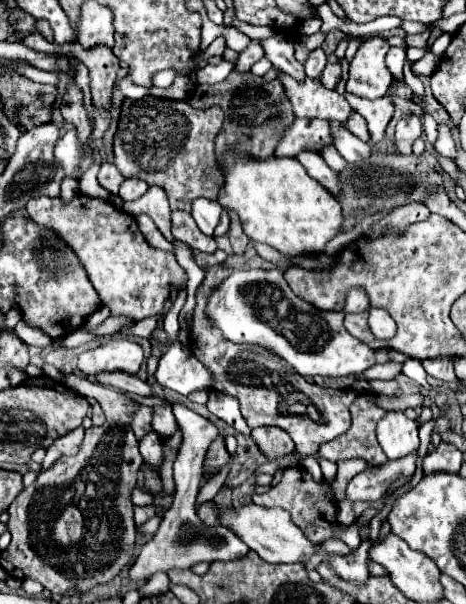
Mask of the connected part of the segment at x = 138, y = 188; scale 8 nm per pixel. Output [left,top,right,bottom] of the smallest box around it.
[120,179,148,201]

